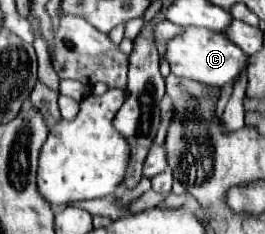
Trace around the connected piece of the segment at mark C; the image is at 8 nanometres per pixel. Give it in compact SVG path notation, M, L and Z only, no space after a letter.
M188 26L184 28L182 34L174 36L166 44L166 54L162 58L170 64L172 74L186 76L190 80L200 80L204 84L220 86L220 88L226 82L232 82L246 68L246 54L238 46L228 42L224 34L206 28L194 28L194 26Z

